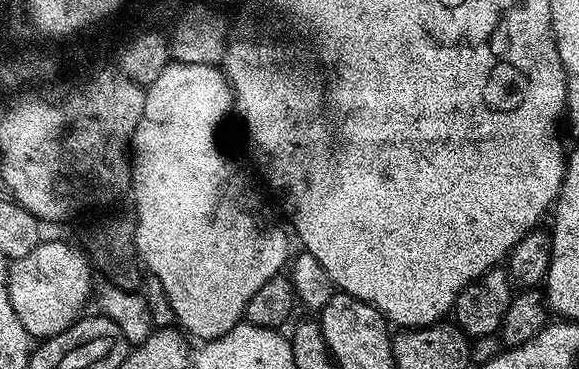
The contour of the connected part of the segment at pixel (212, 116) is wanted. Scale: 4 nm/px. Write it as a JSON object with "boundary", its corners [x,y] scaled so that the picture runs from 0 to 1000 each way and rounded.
{"boundary":[[[295,168],[283,184],[282,198],[268,211],[268,222],[252,236],[249,252],[247,309],[242,314],[237,352],[231,358],[226,382],[226,453],[230,458],[226,534],[230,531],[230,553],[237,561],[237,575],[233,572],[237,691],[245,718],[254,729],[256,745],[259,737],[278,767],[278,780],[285,789],[287,808],[292,810],[292,835],[306,854],[307,873],[304,870],[304,875],[328,913],[342,911],[347,927],[377,921],[380,911],[399,897],[408,878],[418,875],[434,808],[440,808],[440,797],[447,794],[447,786],[459,775],[461,764],[468,764],[472,753],[487,745],[494,734],[503,705],[503,680],[499,683],[501,631],[497,626],[492,631],[478,610],[470,569],[458,556],[456,537],[444,523],[442,504],[430,491],[430,477],[416,458],[415,439],[382,393],[382,379],[375,371],[382,358],[382,336],[392,309],[401,306],[404,290],[402,244],[380,182],[361,173],[307,173]]]}

